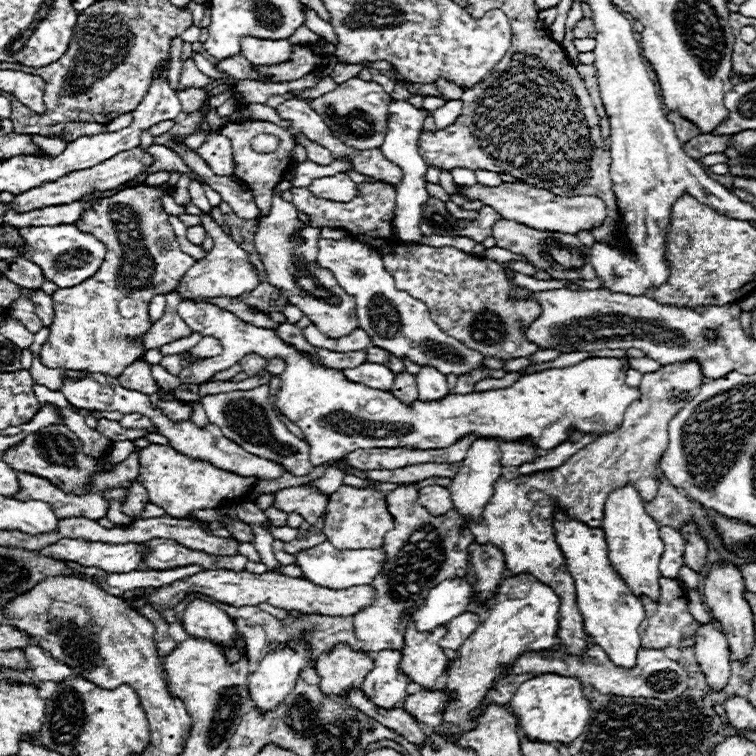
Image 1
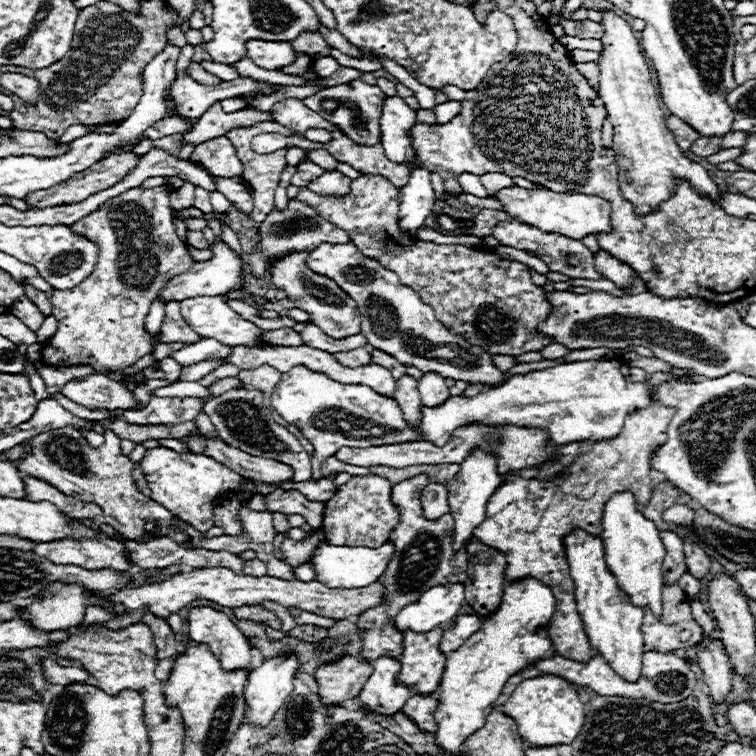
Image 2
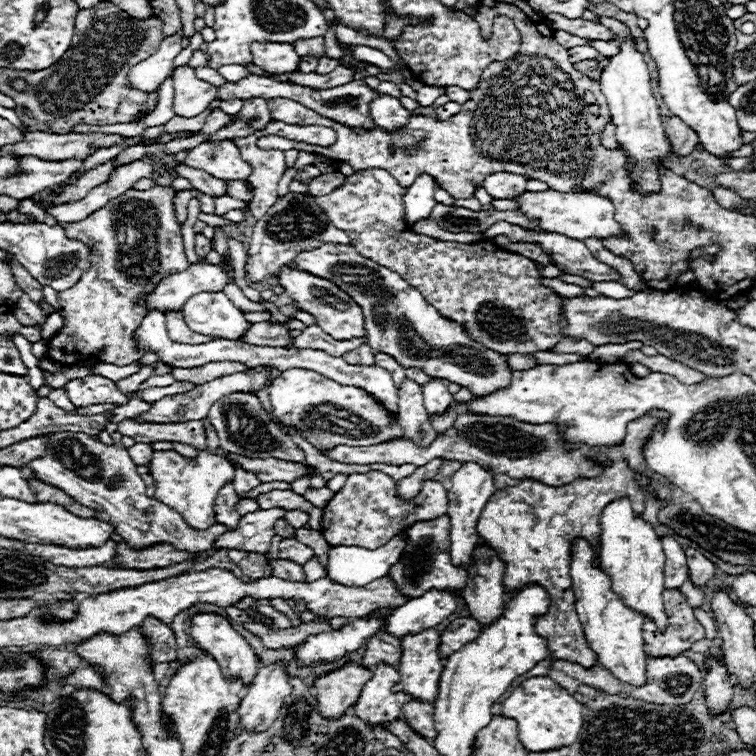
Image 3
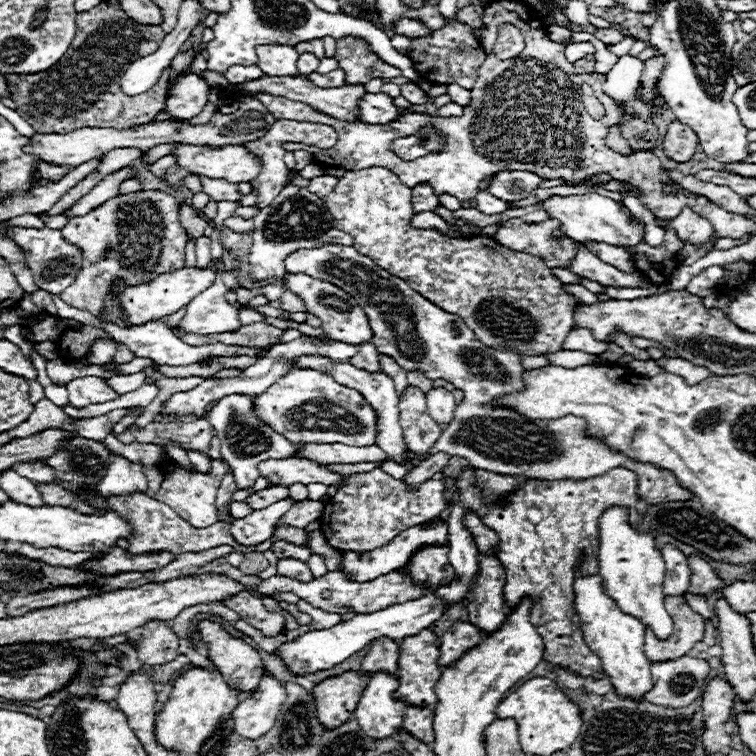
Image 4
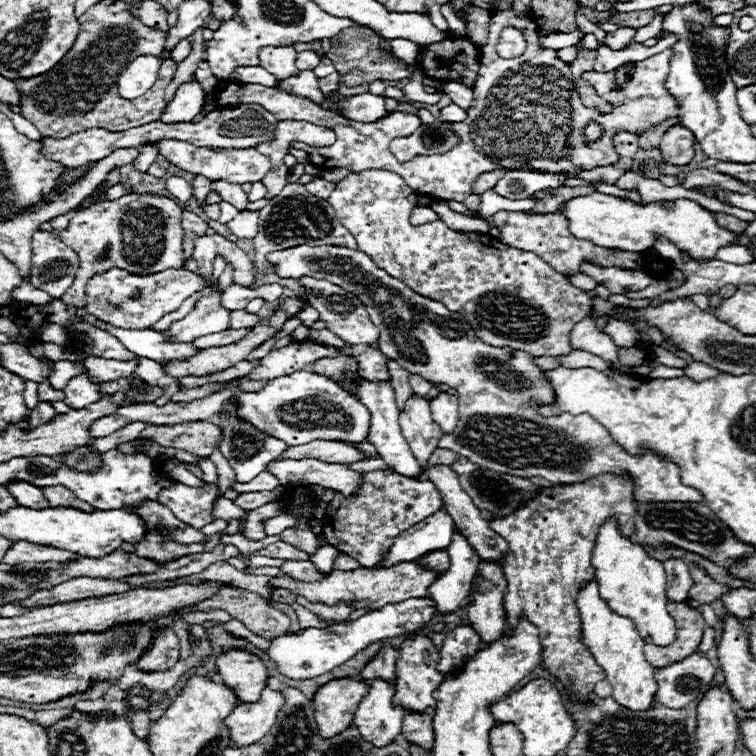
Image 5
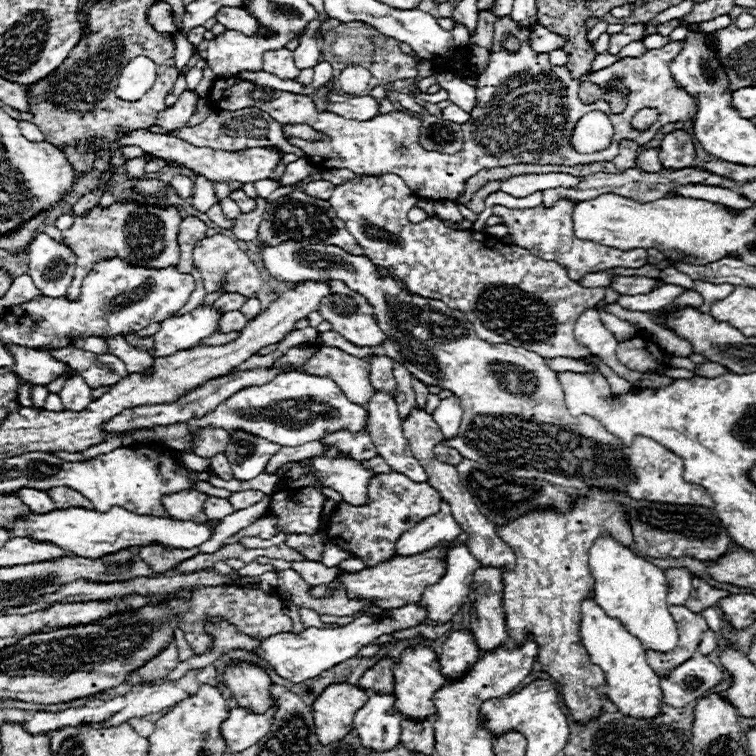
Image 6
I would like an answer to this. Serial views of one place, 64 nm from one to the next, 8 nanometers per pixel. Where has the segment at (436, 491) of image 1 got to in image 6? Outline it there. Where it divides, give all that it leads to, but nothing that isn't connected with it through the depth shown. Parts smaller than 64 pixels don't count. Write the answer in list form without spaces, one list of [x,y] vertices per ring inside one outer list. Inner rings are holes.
[[[392,472],[392,474],[376,474],[368,486],[370,502],[366,506],[352,506],[346,502],[338,504],[338,510],[326,520],[324,530],[330,536],[330,542],[356,554],[368,566],[378,566],[388,562],[396,554],[398,538],[416,526],[416,522],[426,516],[434,516],[440,512],[442,498],[428,482],[412,482],[408,476]]]

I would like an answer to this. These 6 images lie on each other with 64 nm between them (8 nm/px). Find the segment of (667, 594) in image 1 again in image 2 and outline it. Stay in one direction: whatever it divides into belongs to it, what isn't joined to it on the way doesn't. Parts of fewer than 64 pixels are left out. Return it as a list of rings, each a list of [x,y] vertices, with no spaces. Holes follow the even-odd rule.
[[[664,586],[664,610],[662,616],[656,618],[648,608],[642,620],[644,634],[644,650],[658,652],[674,652],[680,648],[692,648],[704,638],[704,630],[692,618],[690,600],[682,592],[680,586]],[[688,630],[690,638],[682,640],[680,634]]]

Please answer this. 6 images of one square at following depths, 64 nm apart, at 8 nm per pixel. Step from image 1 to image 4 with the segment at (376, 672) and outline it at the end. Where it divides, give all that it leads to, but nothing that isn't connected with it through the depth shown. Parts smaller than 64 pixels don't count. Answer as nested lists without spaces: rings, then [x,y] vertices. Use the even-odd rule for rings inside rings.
[[[378,672],[370,678],[354,710],[354,718],[362,726],[364,734],[368,734],[374,740],[394,736],[402,728],[406,704],[402,700],[394,700],[392,694],[396,690],[398,680],[390,674]]]

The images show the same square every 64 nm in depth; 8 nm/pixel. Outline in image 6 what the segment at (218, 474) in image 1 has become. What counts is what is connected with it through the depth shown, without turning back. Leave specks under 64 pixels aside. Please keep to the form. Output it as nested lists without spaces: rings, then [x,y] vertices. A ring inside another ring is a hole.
[[[182,490],[178,494],[170,494],[162,498],[162,504],[166,512],[176,520],[194,520],[194,522],[206,522],[208,518],[202,512],[202,504],[206,500],[206,494],[198,490]]]

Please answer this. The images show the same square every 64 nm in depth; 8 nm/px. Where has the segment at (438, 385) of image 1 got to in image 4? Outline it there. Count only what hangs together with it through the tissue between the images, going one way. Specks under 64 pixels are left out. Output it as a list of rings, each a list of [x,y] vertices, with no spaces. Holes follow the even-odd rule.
[[[444,388],[430,390],[430,392],[426,394],[426,404],[428,404],[430,416],[432,416],[434,422],[438,422],[440,426],[448,426],[448,424],[454,420],[456,400],[454,400],[454,396],[452,396],[448,390],[444,390]]]

